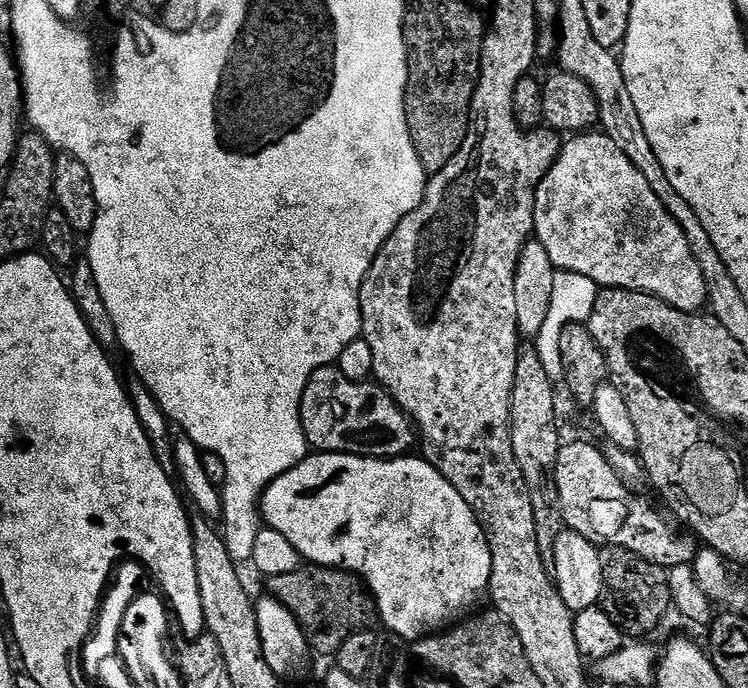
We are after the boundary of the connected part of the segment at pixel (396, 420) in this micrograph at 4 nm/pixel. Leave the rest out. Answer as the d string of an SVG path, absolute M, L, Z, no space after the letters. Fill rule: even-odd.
M336 366L319 368L308 378L300 403L300 421L309 449L316 452L400 458L411 453L418 440L412 421L385 388L375 382L346 378Z

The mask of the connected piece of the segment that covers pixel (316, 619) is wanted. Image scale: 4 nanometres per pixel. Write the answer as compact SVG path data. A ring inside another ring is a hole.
M302 566L294 574L278 574L267 581L267 591L294 614L313 653L335 657L344 642L355 632L377 619L376 602L359 576L342 568Z

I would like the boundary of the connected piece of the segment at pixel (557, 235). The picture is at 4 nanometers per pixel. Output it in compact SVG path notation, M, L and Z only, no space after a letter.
M576 134L561 147L554 166L542 178L534 202L534 236L546 246L550 262L561 272L573 272L590 278L601 289L625 288L649 292L662 302L683 312L700 312L705 307L702 266L690 254L690 242L682 234L682 226L662 206L658 194L650 190L650 182L642 178L642 170L603 134Z

